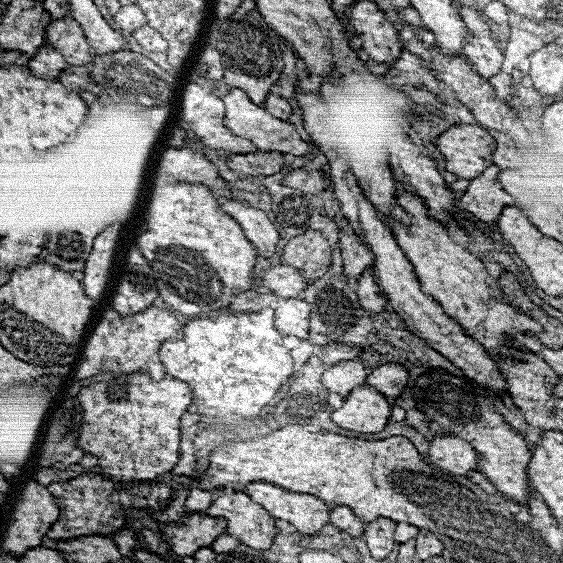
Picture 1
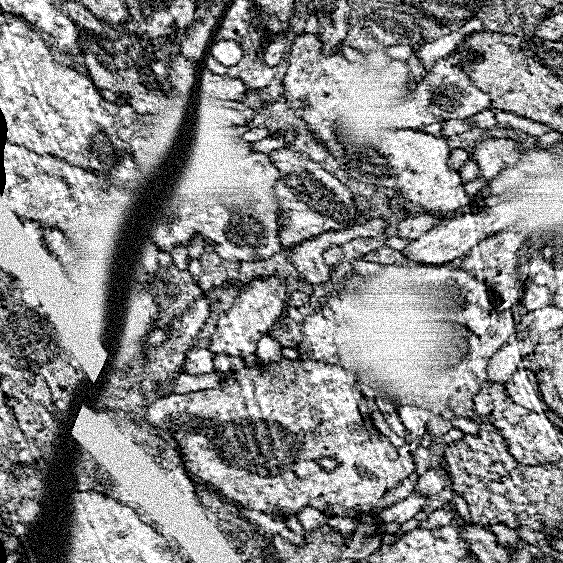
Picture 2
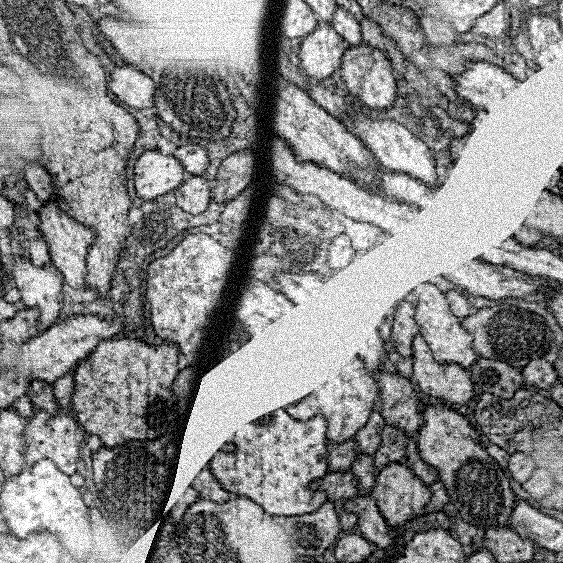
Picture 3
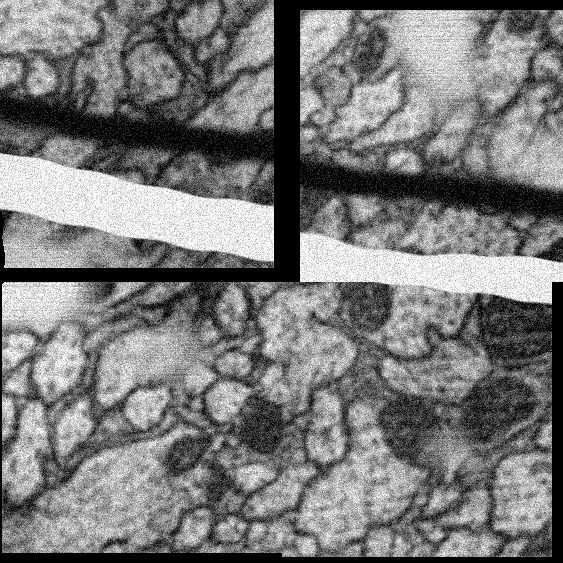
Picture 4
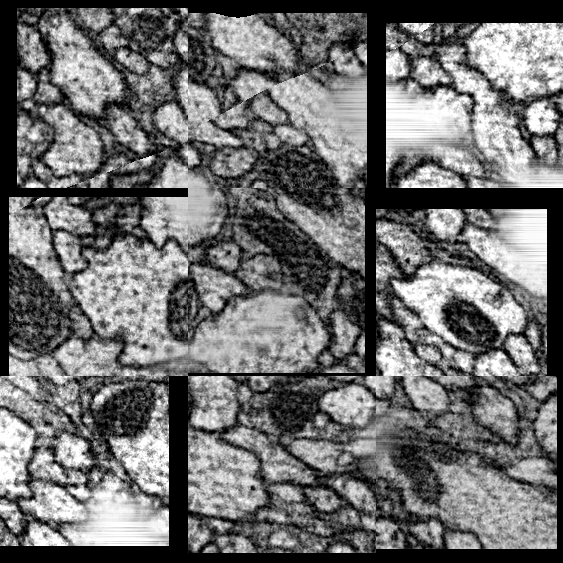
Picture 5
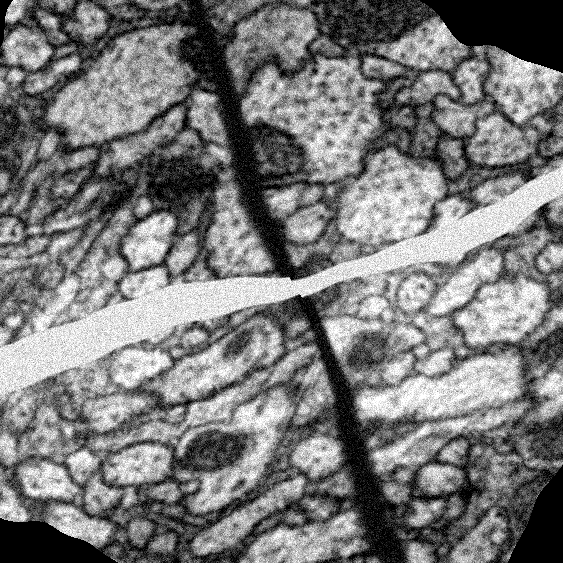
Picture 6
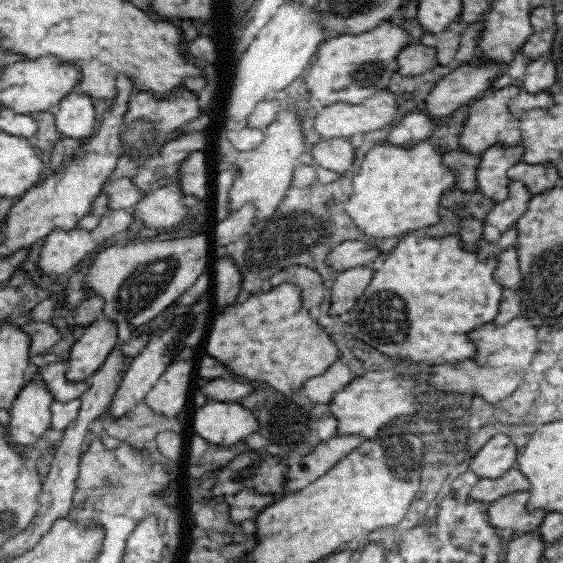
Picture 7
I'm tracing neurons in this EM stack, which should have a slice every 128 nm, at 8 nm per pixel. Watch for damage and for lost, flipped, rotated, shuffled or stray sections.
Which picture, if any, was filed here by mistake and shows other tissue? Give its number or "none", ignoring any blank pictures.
2

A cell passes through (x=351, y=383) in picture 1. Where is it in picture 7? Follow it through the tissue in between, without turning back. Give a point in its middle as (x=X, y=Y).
(x=225, y=390)

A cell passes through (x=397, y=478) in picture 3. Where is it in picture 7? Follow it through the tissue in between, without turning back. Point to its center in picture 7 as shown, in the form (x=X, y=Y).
(x=494, y=119)

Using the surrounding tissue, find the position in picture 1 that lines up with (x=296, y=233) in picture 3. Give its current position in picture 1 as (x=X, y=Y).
(x=308, y=227)

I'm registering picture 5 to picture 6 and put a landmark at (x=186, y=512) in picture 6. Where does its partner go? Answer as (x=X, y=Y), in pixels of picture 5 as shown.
(x=518, y=310)

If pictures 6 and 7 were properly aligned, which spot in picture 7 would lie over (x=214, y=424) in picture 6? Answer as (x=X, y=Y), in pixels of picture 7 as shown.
(x=149, y=306)

